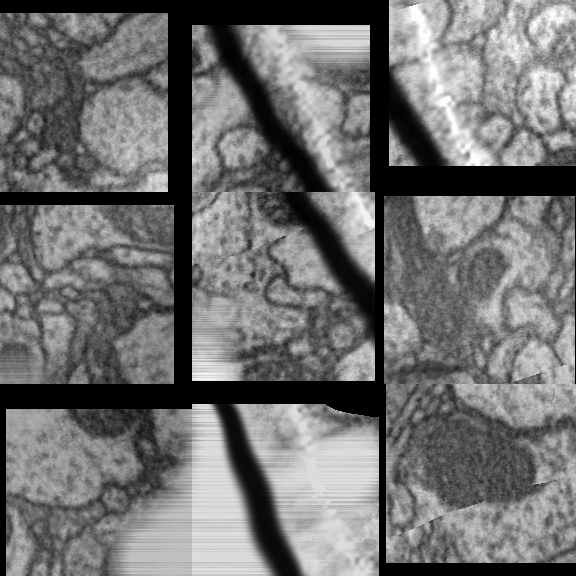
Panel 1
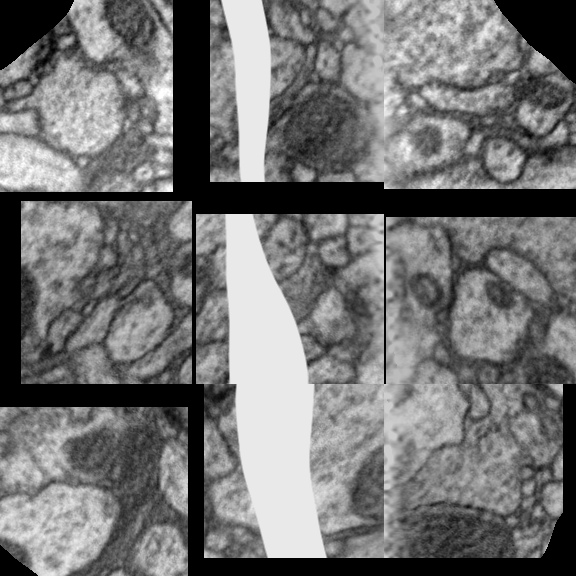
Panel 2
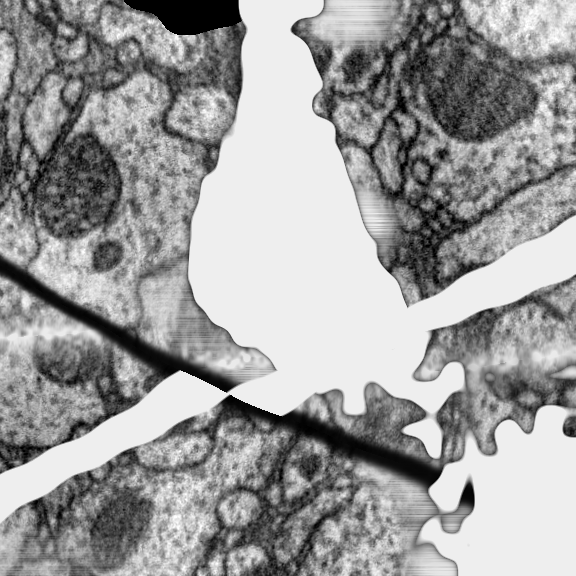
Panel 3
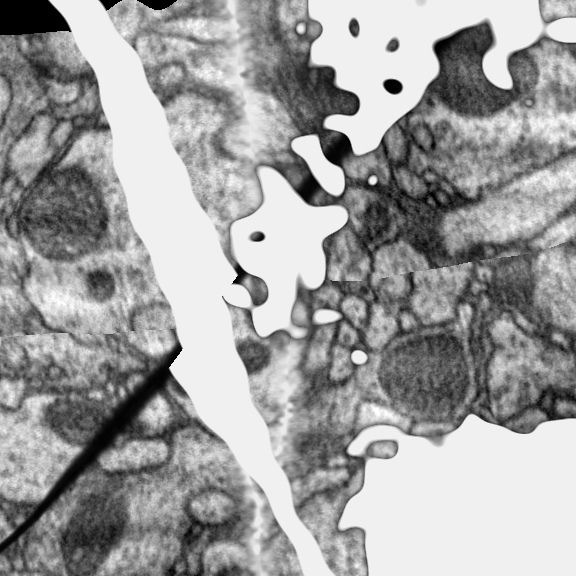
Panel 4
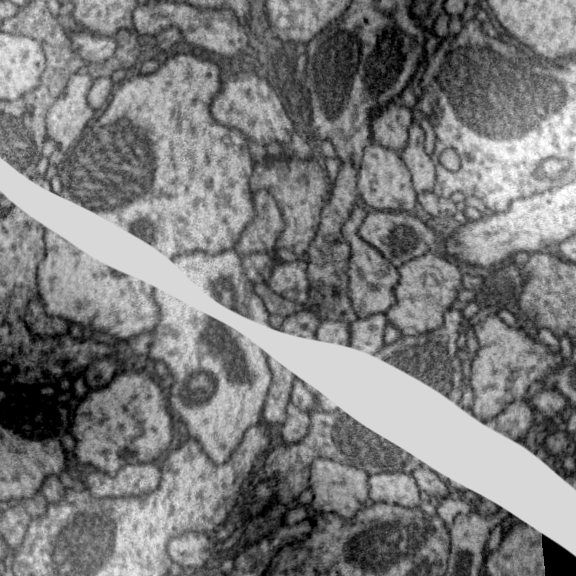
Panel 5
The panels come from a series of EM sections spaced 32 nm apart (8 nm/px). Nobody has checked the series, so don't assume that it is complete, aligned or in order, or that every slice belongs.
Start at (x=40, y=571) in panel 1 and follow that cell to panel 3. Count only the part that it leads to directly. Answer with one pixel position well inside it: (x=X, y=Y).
(x=34, y=552)

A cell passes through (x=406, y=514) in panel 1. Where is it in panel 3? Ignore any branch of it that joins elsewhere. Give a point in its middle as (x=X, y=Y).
(x=408, y=126)

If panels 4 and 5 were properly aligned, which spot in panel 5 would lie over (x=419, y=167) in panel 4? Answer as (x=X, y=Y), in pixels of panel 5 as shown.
(x=447, y=189)

